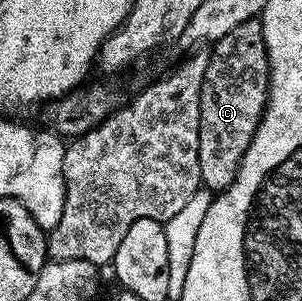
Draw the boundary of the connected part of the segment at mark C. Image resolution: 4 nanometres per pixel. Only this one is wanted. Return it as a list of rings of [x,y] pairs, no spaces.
[[[261,17],[252,20],[244,20],[237,28],[232,28],[224,36],[220,36],[218,42],[213,43],[208,50],[208,68],[204,68],[204,84],[200,84],[200,180],[202,186],[211,192],[227,190],[233,184],[236,172],[244,160],[244,152],[248,152],[248,144],[252,144],[252,136],[256,136],[256,128],[262,119],[262,113],[266,110],[266,98],[270,94],[270,61],[268,60],[268,48],[264,44],[264,28]]]

